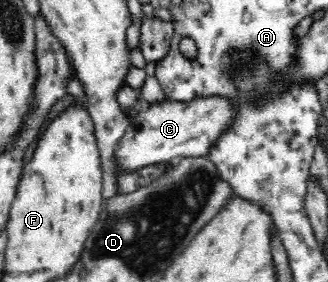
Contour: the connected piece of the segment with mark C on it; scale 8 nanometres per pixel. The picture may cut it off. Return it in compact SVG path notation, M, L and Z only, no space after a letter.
M202 97L192 101L174 101L164 98L150 102L144 111L129 117L124 135L113 151L113 167L118 174L133 174L148 166L162 165L180 156L206 156L209 145L219 136L233 116L231 101L221 97Z

